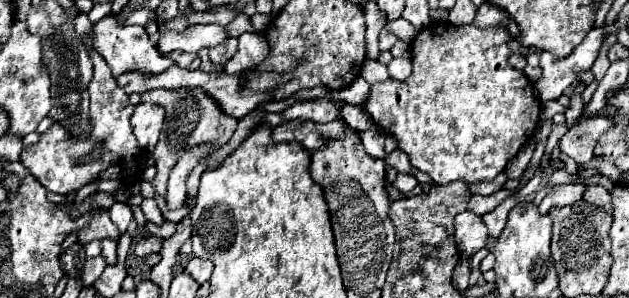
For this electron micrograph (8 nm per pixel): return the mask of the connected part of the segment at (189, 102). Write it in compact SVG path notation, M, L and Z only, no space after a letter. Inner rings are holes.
M158 89L158 91L146 91L142 97L142 101L150 101L150 103L160 103L166 109L166 117L164 117L164 129L160 133L160 141L152 151L152 157L156 159L156 177L152 179L152 185L156 187L156 193L164 195L166 193L166 183L168 183L168 175L170 169L174 167L174 161L178 161L178 157L188 149L194 147L202 141L216 141L218 145L228 143L228 139L232 137L238 119L234 117L226 117L226 113L222 113L222 109L218 109L216 101L210 101L210 97L206 97L206 93L202 93L202 89L176 89L176 91L168 91L168 89Z

